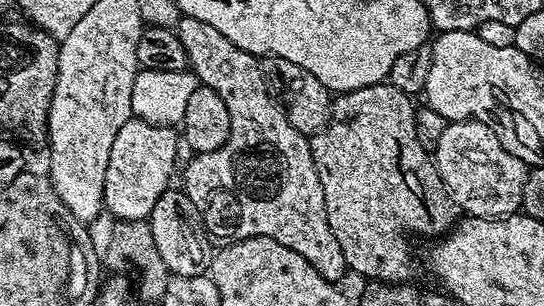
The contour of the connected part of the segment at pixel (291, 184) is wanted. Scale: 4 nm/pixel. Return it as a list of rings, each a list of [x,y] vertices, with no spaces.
[[[185,16],[177,20],[176,33],[187,53],[189,69],[199,78],[201,85],[212,88],[212,92],[224,100],[230,121],[228,140],[224,140],[224,144],[212,152],[194,154],[182,174],[181,185],[188,200],[196,204],[196,212],[200,212],[204,220],[207,235],[214,237],[215,234],[221,240],[268,236],[284,244],[284,248],[300,252],[300,256],[304,256],[304,260],[308,260],[308,264],[312,264],[312,268],[316,268],[324,280],[341,283],[341,278],[348,274],[348,267],[340,240],[336,240],[336,236],[332,236],[332,228],[328,228],[324,188],[320,188],[320,176],[312,160],[310,138],[292,128],[285,109],[279,103],[278,106],[274,103],[275,95],[268,89],[266,75],[262,73],[255,55],[244,52],[244,48],[236,48],[228,36],[220,36],[220,32],[216,32],[212,24],[204,24],[204,20]]]

